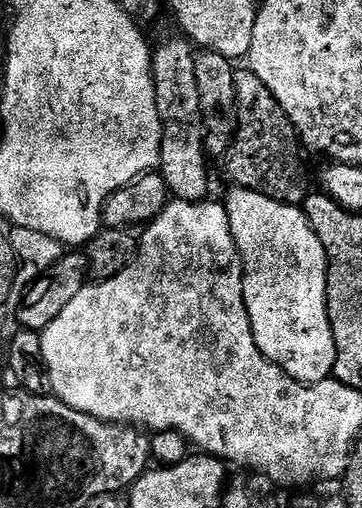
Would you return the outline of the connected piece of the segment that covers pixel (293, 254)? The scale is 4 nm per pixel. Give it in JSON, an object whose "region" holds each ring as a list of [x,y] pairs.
{"region":[[[233,185],[231,189],[224,207],[230,216],[230,228],[236,241],[238,262],[242,267],[246,312],[250,316],[258,348],[294,380],[305,384],[329,381],[333,377],[336,349],[326,300],[328,261],[312,221],[300,206],[289,206],[262,192],[247,190],[238,185]]]}

